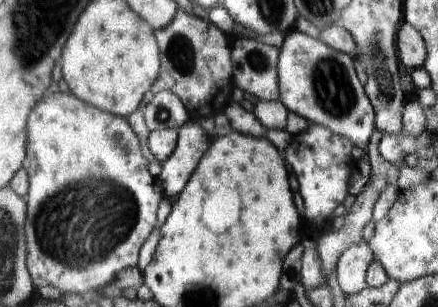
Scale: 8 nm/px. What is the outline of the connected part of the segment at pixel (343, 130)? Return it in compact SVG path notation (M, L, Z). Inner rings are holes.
M300 30L288 32L280 47L277 72L281 97L288 111L308 119L338 135L345 135L362 149L376 129L375 109L365 94L365 86L357 75L356 60L346 52L339 52Z

